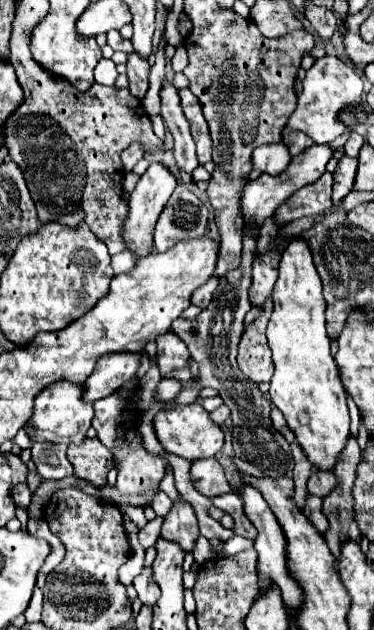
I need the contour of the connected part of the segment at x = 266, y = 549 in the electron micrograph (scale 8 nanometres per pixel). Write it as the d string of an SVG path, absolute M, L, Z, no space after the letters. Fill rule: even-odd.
M243 485L241 487L241 493L243 493L243 503L245 503L245 513L251 519L251 523L257 527L255 549L259 553L259 565L257 565L257 571L259 571L259 587L267 587L269 583L275 583L281 589L285 607L287 609L295 609L295 607L301 605L303 593L301 593L301 587L297 585L297 581L293 577L289 577L287 559L285 559L285 535L283 535L283 529L279 527L273 511L269 509L267 501L263 499L263 495L257 489L253 489L249 485Z

